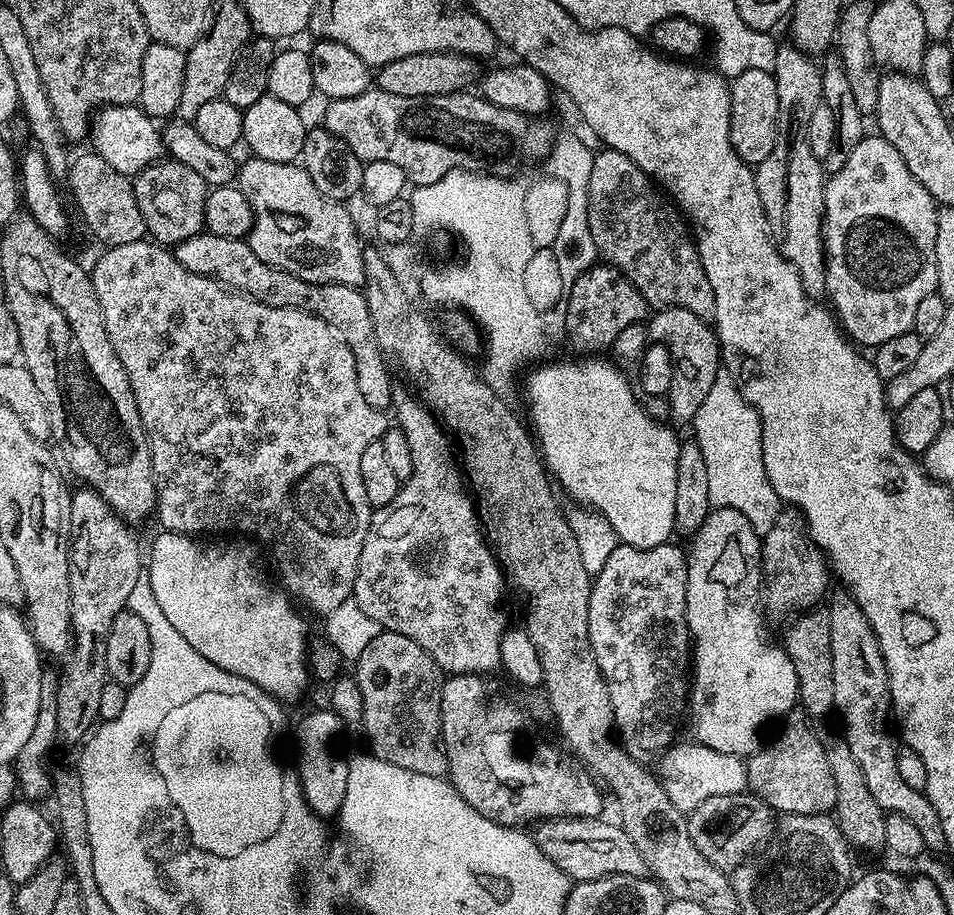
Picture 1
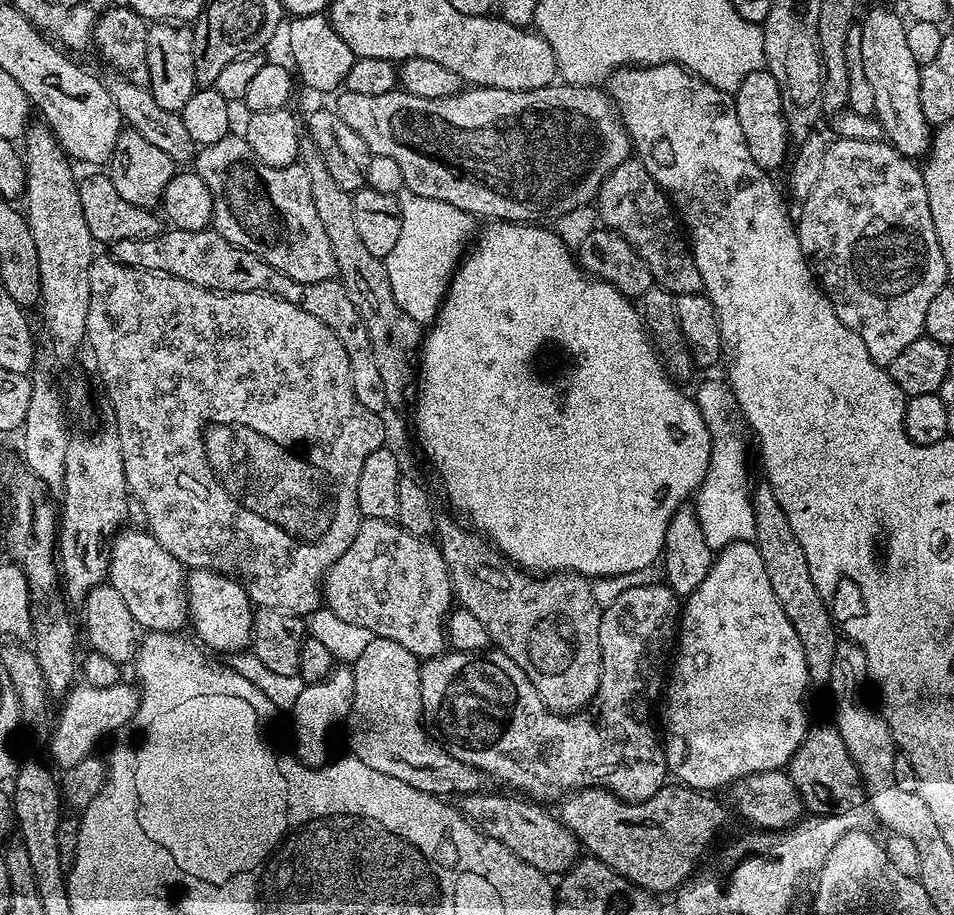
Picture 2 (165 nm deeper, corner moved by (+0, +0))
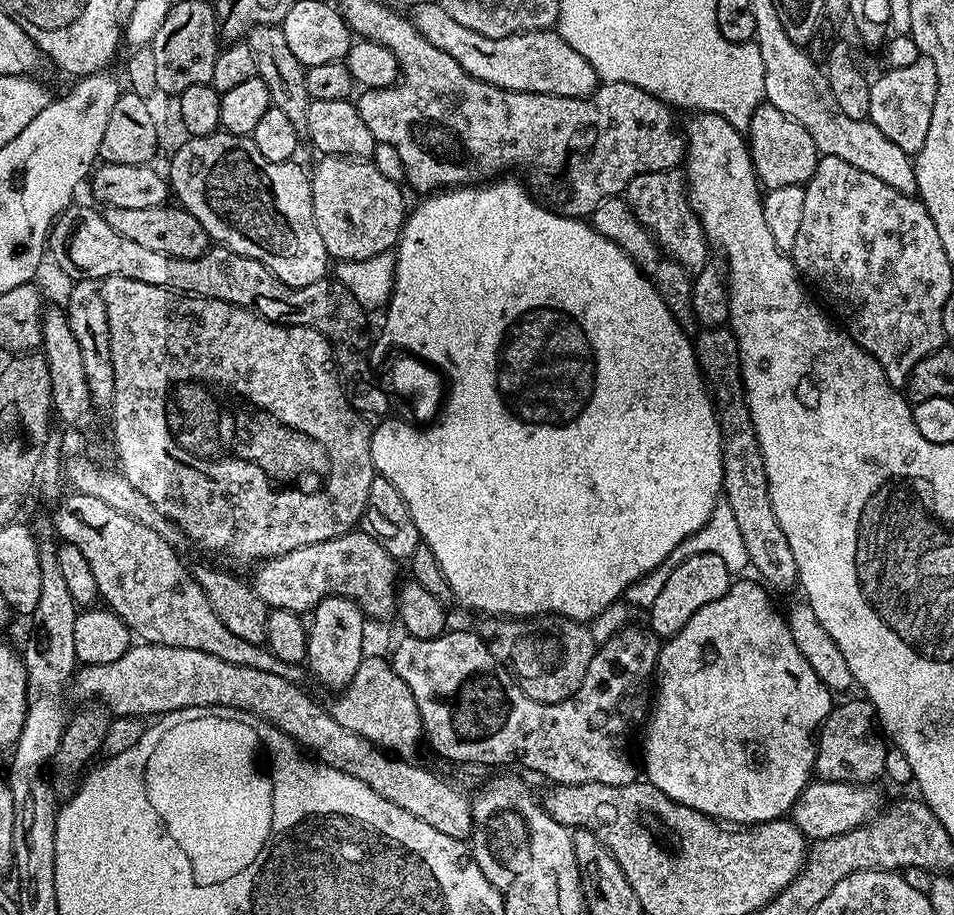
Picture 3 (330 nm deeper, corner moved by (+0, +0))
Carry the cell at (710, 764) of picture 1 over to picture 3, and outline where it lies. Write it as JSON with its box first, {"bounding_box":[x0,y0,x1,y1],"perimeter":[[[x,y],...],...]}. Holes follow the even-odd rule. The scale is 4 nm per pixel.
{"bounding_box":[790,779,881,842],"perimeter":[[[817,779],[805,786],[804,793],[792,808],[790,819],[809,841],[819,842],[826,838],[834,838],[838,834],[846,834],[858,826],[867,824],[881,808],[880,792],[871,783],[847,784]]]}

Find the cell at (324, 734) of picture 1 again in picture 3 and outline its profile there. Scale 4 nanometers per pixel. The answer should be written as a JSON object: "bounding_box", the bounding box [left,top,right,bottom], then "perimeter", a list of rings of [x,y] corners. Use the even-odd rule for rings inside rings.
{"bounding_box":[307,596,366,690],"perimeter":[[[328,596],[322,601],[317,608],[313,608],[310,613],[310,623],[307,625],[308,630],[308,659],[307,667],[312,667],[312,672],[328,688],[343,690],[347,688],[358,666],[365,658],[362,650],[362,626],[366,619],[363,610],[357,606],[349,596]]]}

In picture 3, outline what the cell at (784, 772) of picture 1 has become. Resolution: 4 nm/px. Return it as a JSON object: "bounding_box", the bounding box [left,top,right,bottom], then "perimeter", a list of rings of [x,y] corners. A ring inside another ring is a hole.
{"bounding_box":[814,698,888,784],"perimeter":[[[867,698],[859,699],[837,703],[818,729],[814,772],[821,780],[866,784],[884,776],[888,748],[876,725],[876,707]]]}

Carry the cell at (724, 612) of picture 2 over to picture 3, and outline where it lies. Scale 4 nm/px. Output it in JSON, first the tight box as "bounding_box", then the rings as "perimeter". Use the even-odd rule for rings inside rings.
{"bounding_box":[642,580,834,826],"perimeter":[[[740,580],[729,583],[726,594],[698,610],[686,626],[674,637],[665,639],[660,646],[656,659],[654,677],[654,699],[650,704],[648,725],[644,728],[644,760],[642,756],[642,772],[647,783],[653,784],[666,798],[678,802],[682,806],[690,806],[710,816],[713,820],[728,826],[751,826],[769,824],[771,820],[787,817],[796,800],[804,793],[804,788],[813,779],[816,767],[816,742],[818,729],[834,707],[833,693],[821,682],[818,674],[814,674],[814,666],[802,658],[802,650],[794,642],[788,629],[787,619],[772,605],[769,589],[763,583],[752,580]]]}

